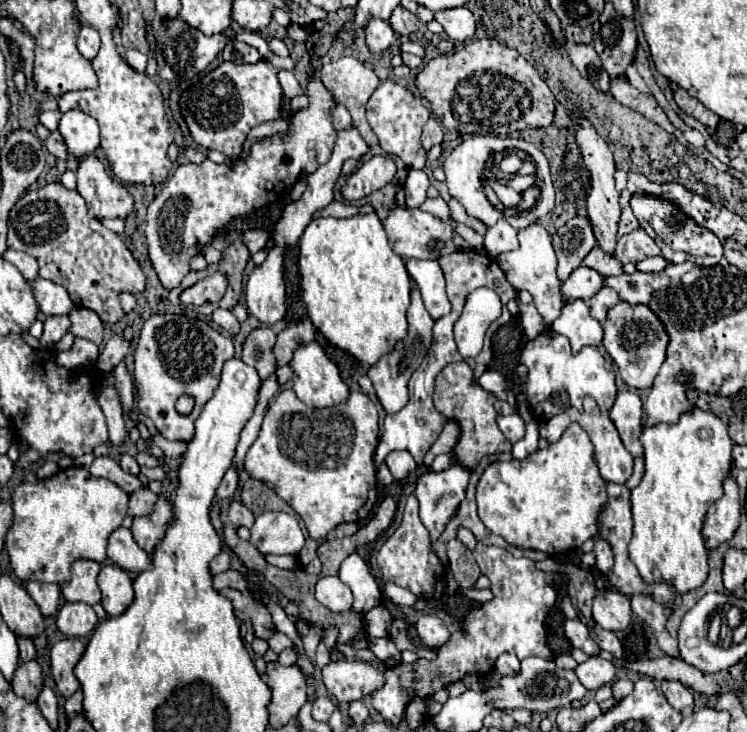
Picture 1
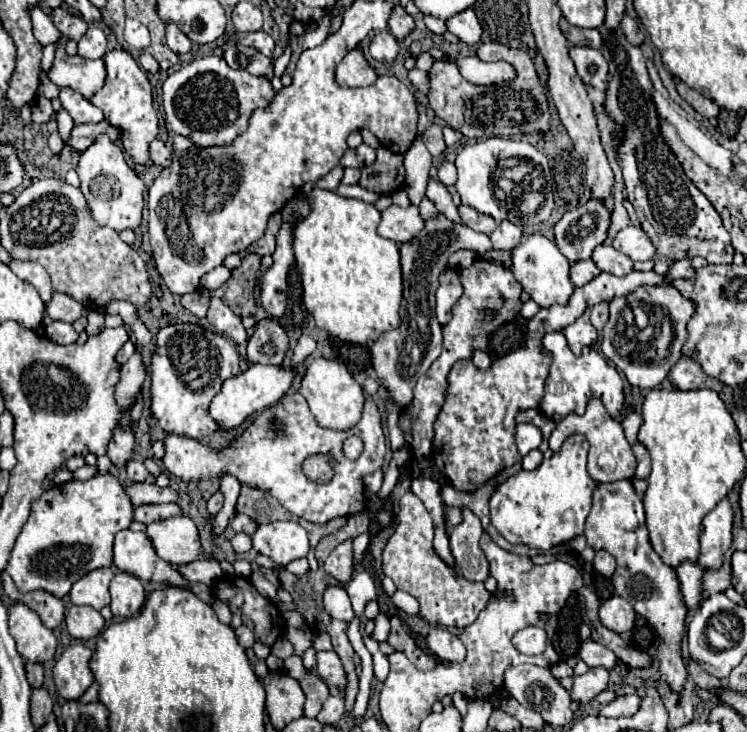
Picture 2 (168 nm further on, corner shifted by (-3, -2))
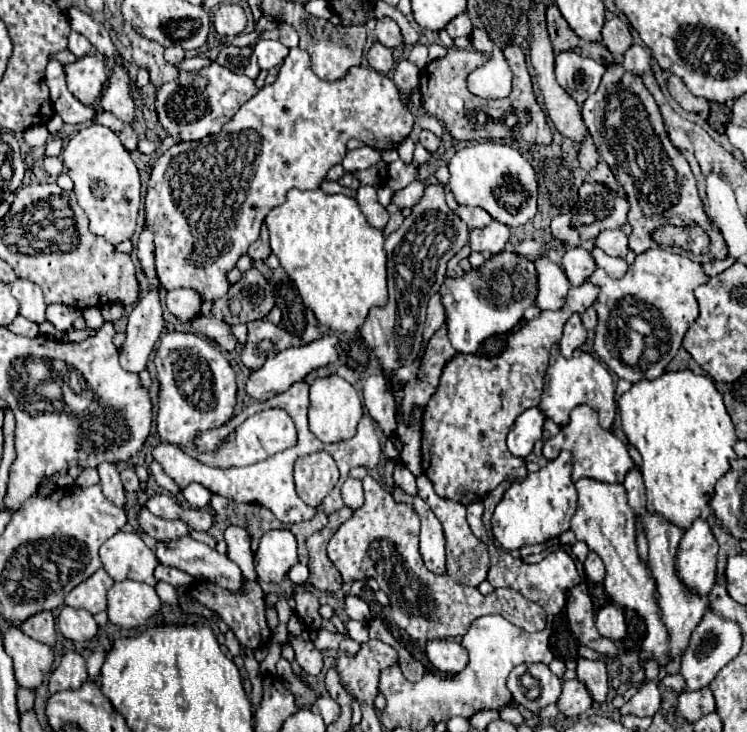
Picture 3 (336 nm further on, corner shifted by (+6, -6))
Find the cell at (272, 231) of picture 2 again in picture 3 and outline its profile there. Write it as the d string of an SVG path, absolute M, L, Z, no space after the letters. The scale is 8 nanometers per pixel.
M262 225L262 231L260 231L260 237L250 245L248 249L248 255L256 261L256 259L266 259L270 255L270 243L268 243L268 227Z

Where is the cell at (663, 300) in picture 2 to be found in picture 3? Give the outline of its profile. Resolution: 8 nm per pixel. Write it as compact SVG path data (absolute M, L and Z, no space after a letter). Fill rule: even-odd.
M650 249L636 257L636 261L628 267L628 273L622 279L612 279L604 269L596 269L590 283L600 287L598 299L594 301L594 309L598 311L596 339L594 351L596 355L612 369L620 379L630 383L638 383L642 379L658 379L666 365L678 353L682 339L688 327L698 317L698 303L694 299L694 289L708 281L700 263L690 261L688 257L668 253L664 249ZM638 321L646 321L650 331L644 335L644 351L636 365L628 365L622 361L622 349L628 345L628 329L632 329Z

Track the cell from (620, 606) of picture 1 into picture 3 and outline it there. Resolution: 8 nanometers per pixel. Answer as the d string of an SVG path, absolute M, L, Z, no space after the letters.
M606 605L598 611L596 615L596 627L602 637L608 637L612 641L624 639L626 635L626 621L624 621L624 611L616 605Z

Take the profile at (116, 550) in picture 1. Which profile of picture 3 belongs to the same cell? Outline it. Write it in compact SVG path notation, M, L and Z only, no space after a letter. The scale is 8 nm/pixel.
M120 531L110 537L100 547L100 559L114 581L132 579L152 587L158 583L154 577L158 559L154 551L146 547L146 543L136 533Z

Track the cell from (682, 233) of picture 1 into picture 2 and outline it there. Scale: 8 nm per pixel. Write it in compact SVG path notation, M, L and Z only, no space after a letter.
M607 31L603 35L603 39L605 39L605 45L603 45L601 51L603 51L603 57L609 63L609 87L605 91L605 115L621 127L621 133L619 133L619 139L617 139L617 145L615 145L615 157L617 157L617 163L623 171L627 197L635 205L635 209L639 211L637 215L643 221L643 231L649 235L649 239L657 247L657 255L667 257L667 259L689 257L687 253L693 247L687 247L687 237L721 239L725 243L729 243L729 233L725 231L719 213L707 201L707 197L693 185L693 181L689 177L685 177L683 167L679 165L679 159L675 157L675 153L671 153L671 149L667 149L667 143L659 133L659 117L657 117L657 111L655 111L653 95L651 95L653 85L651 85L651 79L649 79L649 73L647 73L647 67L645 67L643 51L639 47L633 47L623 37L621 31Z

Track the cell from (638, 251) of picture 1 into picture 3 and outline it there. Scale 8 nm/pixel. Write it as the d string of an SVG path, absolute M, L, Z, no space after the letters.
M620 229L600 233L596 237L596 247L600 247L610 257L622 257L622 259L626 259L626 253L630 249L628 247L628 237Z

